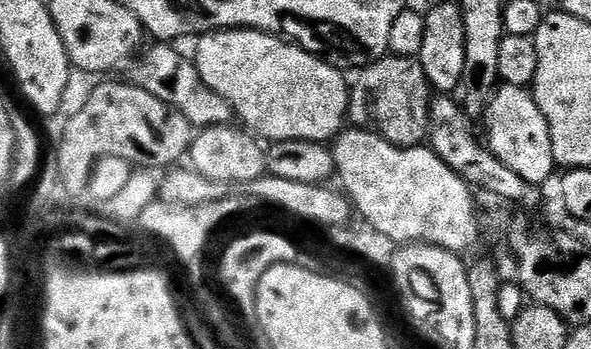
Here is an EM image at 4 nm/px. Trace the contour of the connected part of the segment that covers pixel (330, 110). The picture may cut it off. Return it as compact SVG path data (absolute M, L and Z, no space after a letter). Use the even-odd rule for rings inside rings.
M220 29L217 33L201 34L200 43L193 50L192 60L200 71L200 79L216 95L228 99L231 110L247 130L267 142L317 141L333 142L342 132L350 111L351 86L345 81L343 70L330 65L315 53L304 51L281 36L261 33L259 29Z

